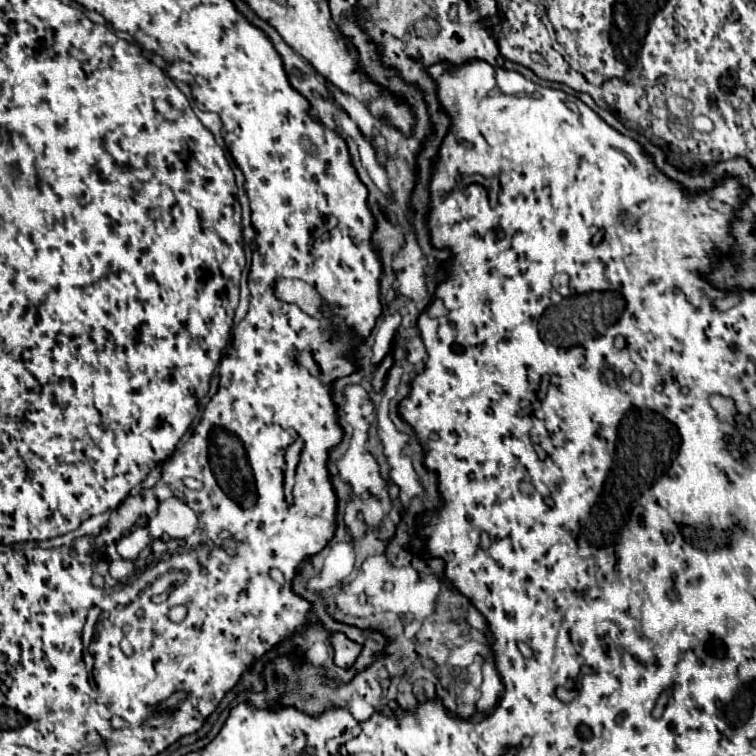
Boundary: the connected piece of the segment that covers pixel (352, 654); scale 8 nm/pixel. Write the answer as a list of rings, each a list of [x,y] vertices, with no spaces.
[[[331,632],[331,634],[329,634],[329,642],[331,642],[333,652],[335,652],[333,660],[335,660],[335,664],[337,664],[339,668],[343,668],[343,670],[351,668],[351,666],[355,664],[355,660],[359,658],[361,650],[363,650],[361,644],[349,640],[343,632]]]

